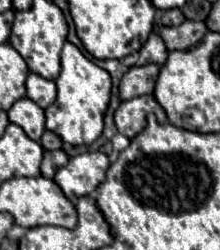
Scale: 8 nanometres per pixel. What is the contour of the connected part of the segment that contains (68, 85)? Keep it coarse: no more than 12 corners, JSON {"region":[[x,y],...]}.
{"region":[[73,43],[61,51],[45,129],[71,145],[103,131],[111,77]]}

